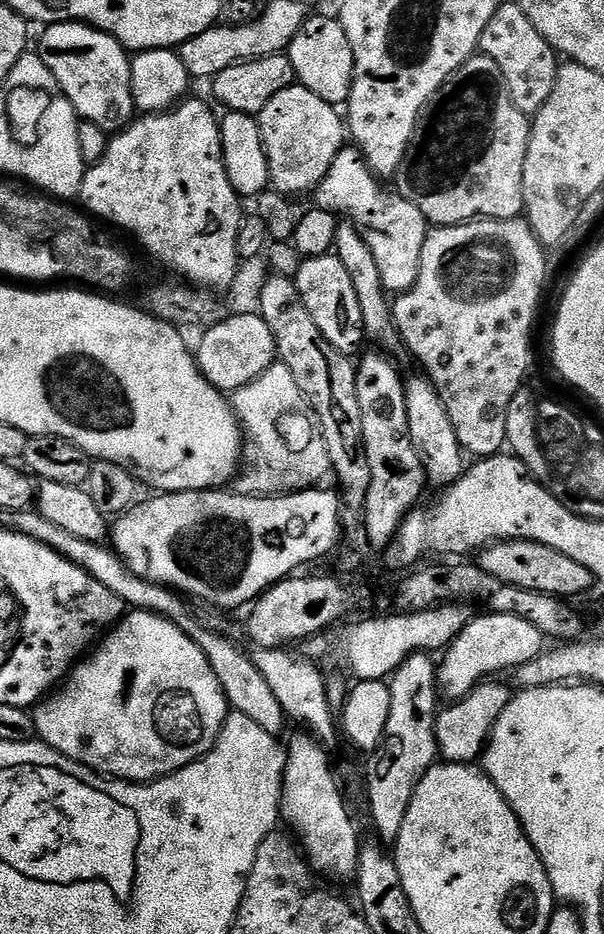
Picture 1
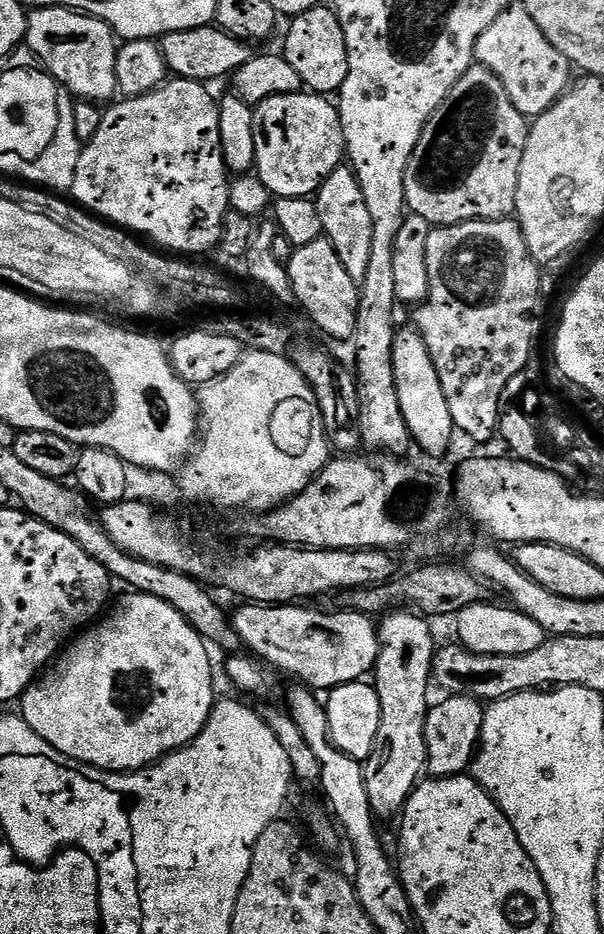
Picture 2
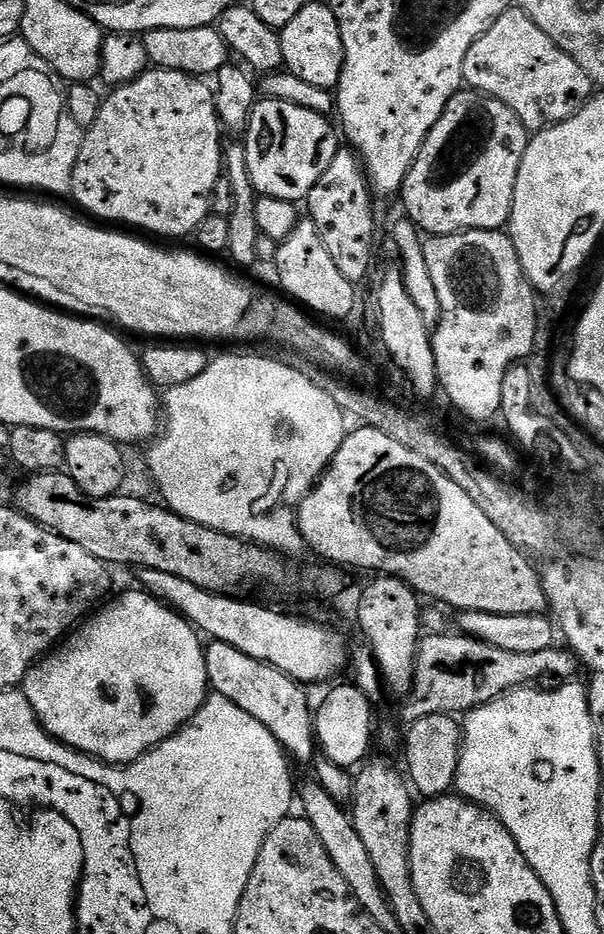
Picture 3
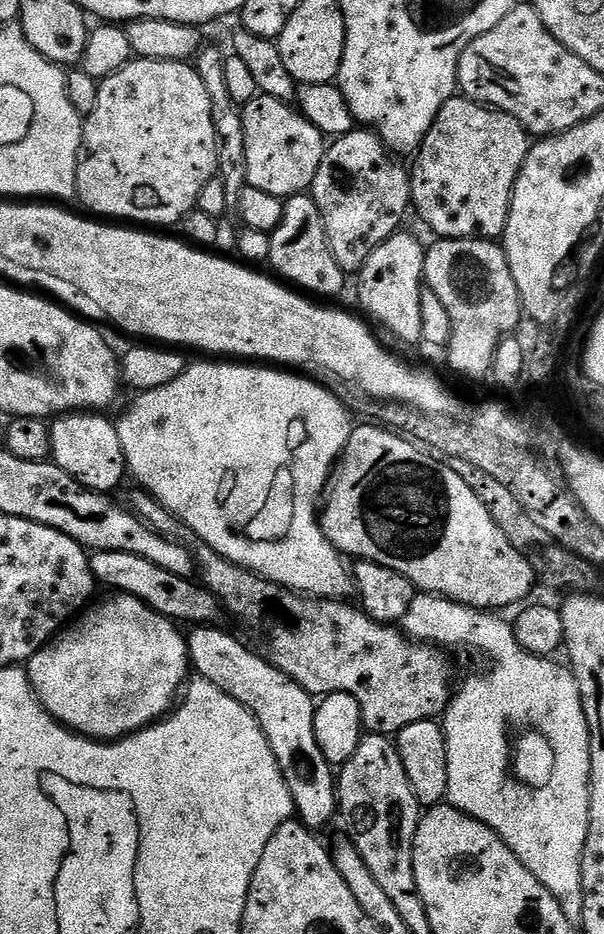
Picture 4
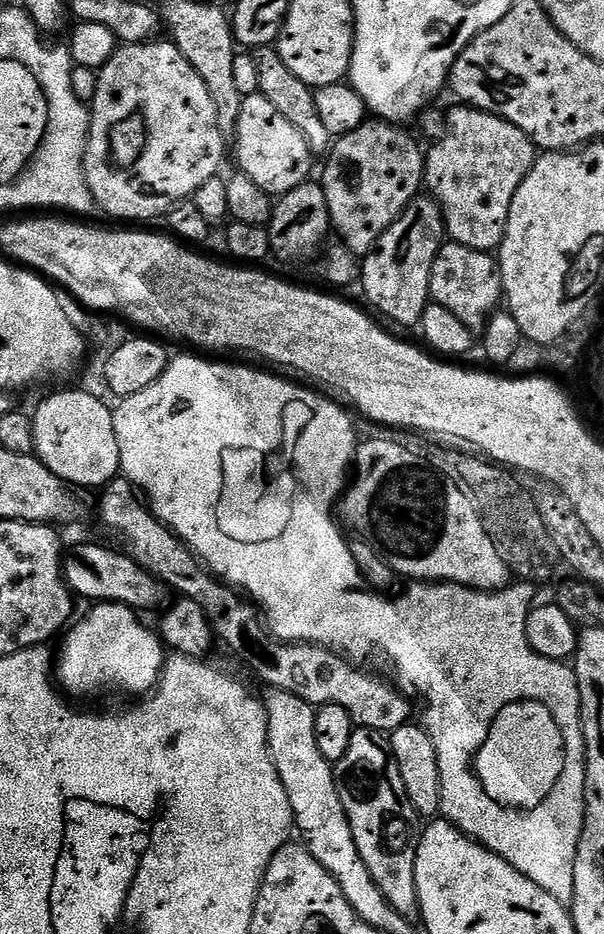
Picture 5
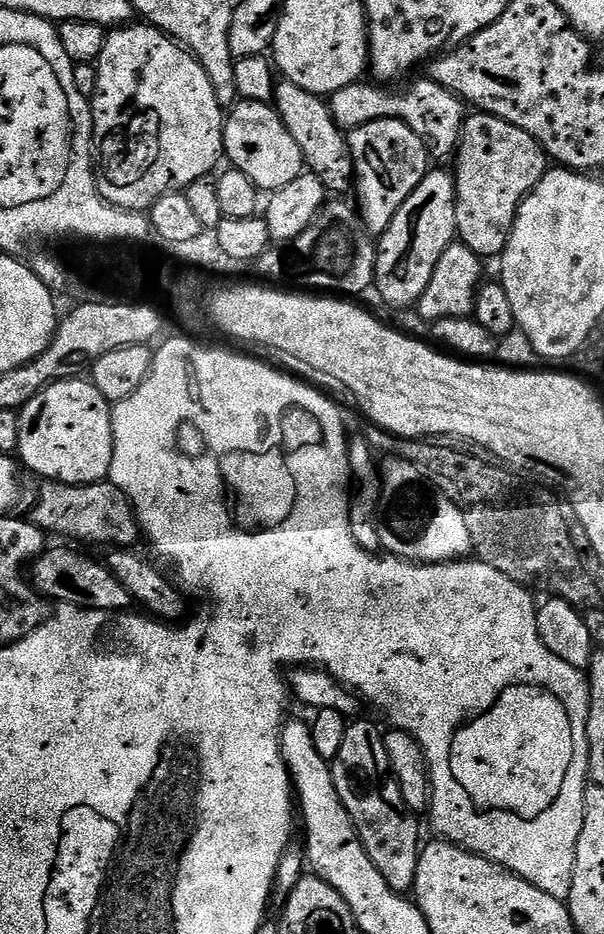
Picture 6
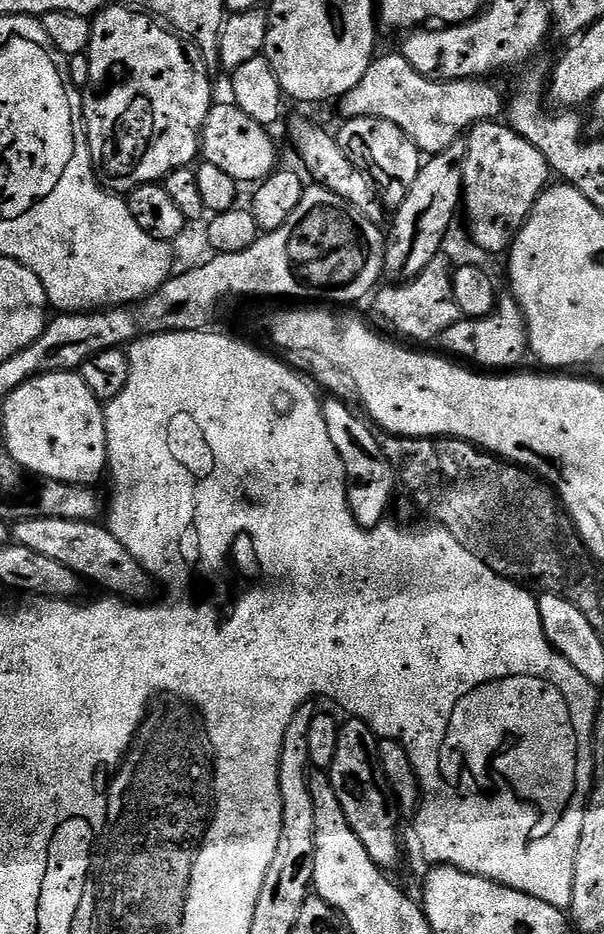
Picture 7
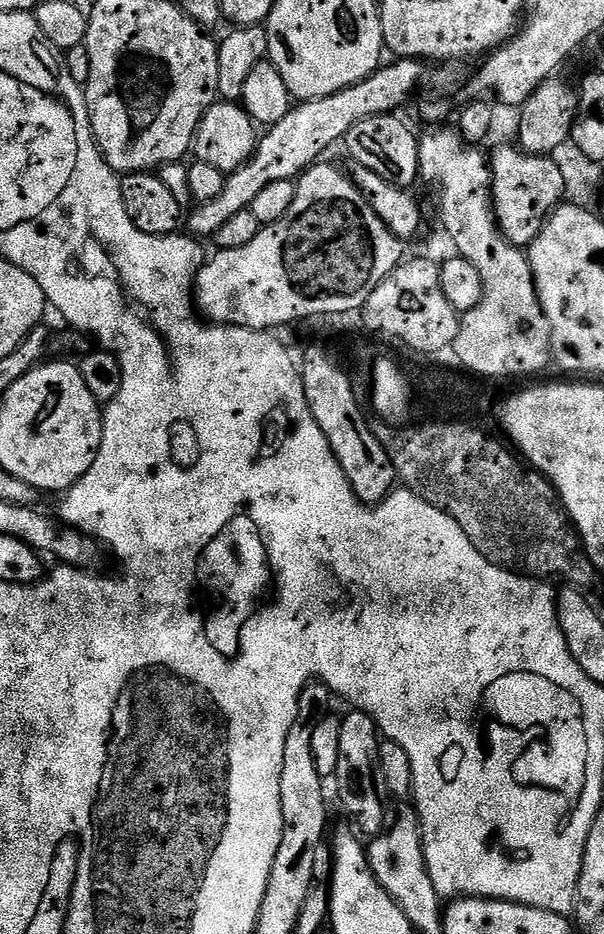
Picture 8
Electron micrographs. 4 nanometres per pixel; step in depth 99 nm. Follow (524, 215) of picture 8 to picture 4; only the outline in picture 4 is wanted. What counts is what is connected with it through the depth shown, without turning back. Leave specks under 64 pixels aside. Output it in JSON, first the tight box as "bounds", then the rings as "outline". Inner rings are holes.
{"bounds":[411,94,530,240],"outline":[[[457,94],[438,110],[434,126],[426,134],[415,153],[416,165],[411,165],[412,208],[424,219],[424,224],[437,237],[446,240],[496,240],[503,237],[512,205],[512,191],[518,174],[528,157],[530,134],[514,118],[497,108],[474,101]]]}

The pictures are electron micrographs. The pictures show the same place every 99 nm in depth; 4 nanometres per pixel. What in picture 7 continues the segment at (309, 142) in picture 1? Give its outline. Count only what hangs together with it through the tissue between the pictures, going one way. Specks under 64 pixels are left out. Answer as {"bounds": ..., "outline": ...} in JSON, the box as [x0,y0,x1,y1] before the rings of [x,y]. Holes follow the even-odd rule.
{"bounds":[200,102,277,186],"outline":[[[235,102],[227,103],[213,103],[208,112],[204,129],[200,132],[202,160],[203,163],[226,170],[226,174],[230,174],[230,178],[234,178],[241,185],[252,186],[277,171],[276,140],[268,133],[271,131],[250,118],[246,110],[242,110]]]}

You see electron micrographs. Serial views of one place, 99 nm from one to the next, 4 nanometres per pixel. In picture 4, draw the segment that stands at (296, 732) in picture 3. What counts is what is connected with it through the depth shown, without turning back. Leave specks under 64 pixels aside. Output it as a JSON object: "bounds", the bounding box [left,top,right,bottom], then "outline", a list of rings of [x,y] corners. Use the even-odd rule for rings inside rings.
{"bounds":[187,626,338,830],"outline":[[[196,626],[187,633],[188,659],[190,668],[199,679],[214,682],[222,694],[234,698],[260,723],[262,734],[266,734],[266,742],[270,742],[270,750],[282,770],[282,778],[286,778],[286,786],[292,795],[292,806],[300,823],[313,830],[321,830],[338,816],[338,797],[336,795],[337,777],[334,775],[333,765],[326,762],[322,750],[318,746],[318,738],[314,738],[314,714],[316,704],[313,696],[298,682],[294,682],[282,670],[278,670],[270,661],[264,659],[259,651],[247,648],[240,640],[235,640],[228,632],[223,632],[220,626]]]}

